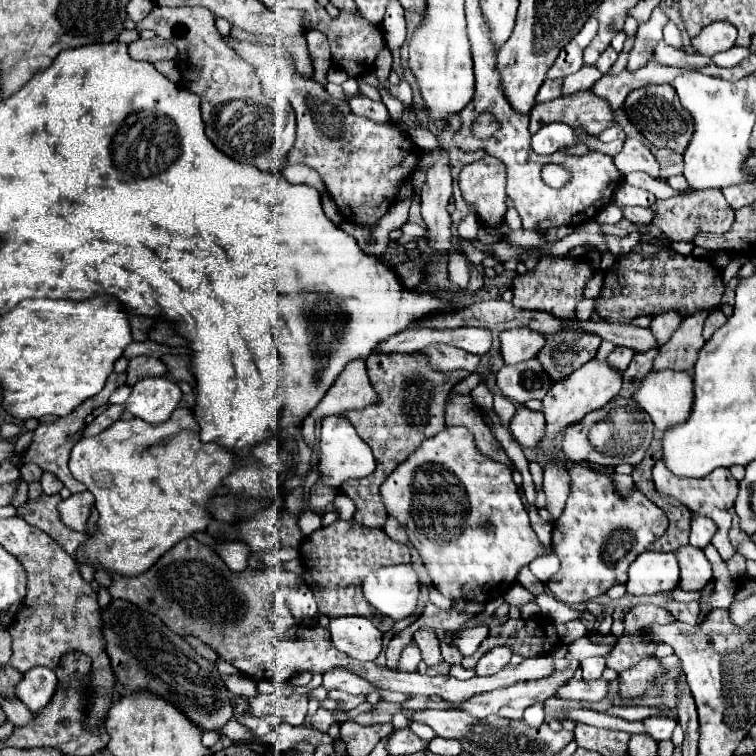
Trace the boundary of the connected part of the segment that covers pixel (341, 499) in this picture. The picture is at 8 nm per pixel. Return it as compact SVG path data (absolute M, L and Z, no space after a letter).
M340 494L340 496L336 496L336 500L334 500L334 512L338 514L338 520L344 520L344 518L348 518L348 516L354 514L354 504L350 504L348 496Z

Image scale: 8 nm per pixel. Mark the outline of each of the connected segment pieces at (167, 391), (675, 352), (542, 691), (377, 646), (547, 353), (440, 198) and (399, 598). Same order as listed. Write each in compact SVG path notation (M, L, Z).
M166 376L144 378L134 384L130 398L126 400L126 410L136 418L150 424L164 422L180 404L182 390L178 384Z
M700 308L686 316L680 328L672 334L668 344L660 346L658 360L654 360L654 370L692 370L700 348L704 346L702 326L714 308Z
M570 660L570 668L554 676L554 680L534 680L530 684L514 684L504 690L494 690L488 694L474 696L466 700L466 704L460 706L460 710L466 710L472 716L490 716L498 714L510 720L520 720L524 710L536 702L544 702L550 698L556 688L560 688L566 680L570 680L578 668L576 660Z
M366 616L332 618L330 632L332 644L356 660L376 660L382 650L382 632Z
M562 328L554 334L544 334L546 348L542 348L536 360L542 364L552 384L560 382L572 370L578 370L588 360L592 360L600 346L600 336L584 332L582 328Z
M424 152L418 162L418 170L426 172L426 184L420 192L422 198L422 218L426 222L428 240L438 252L454 250L452 238L452 218L448 214L448 200L452 196L452 176L448 166L448 154Z
M412 564L386 566L370 572L364 578L361 590L374 610L400 620L416 610L418 576Z

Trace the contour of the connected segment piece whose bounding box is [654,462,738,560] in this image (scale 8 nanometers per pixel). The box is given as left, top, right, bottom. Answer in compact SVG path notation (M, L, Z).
M656 462L654 466L654 486L660 494L664 496L670 496L670 498L676 498L680 500L690 512L696 512L696 514L704 514L704 516L710 516L714 518L714 522L720 526L716 538L714 538L714 546L720 550L720 556L724 560L728 560L732 554L734 554L734 548L730 546L728 542L728 536L726 530L730 528L732 524L732 514L730 514L730 508L734 508L734 500L738 496L738 482L732 478L730 470L726 468L718 468L714 470L710 476L702 478L702 480L678 480L662 462Z

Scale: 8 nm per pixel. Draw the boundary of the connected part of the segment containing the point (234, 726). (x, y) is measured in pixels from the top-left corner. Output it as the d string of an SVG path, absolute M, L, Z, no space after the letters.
M233 716L225 726L216 731L235 741L251 741L254 739L254 735L236 720L237 718Z

